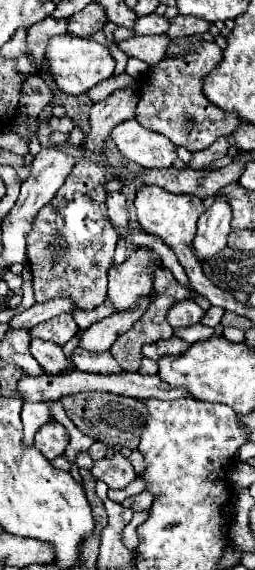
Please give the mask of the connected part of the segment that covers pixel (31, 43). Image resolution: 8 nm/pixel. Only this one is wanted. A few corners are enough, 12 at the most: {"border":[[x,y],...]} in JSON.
{"border":[[46,18],[28,28],[26,46],[36,66],[44,64],[46,44],[64,34],[66,20]]}

